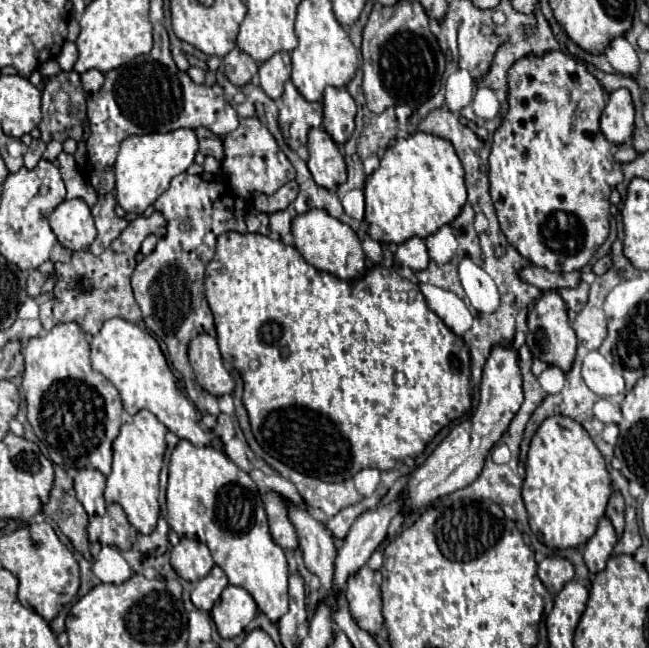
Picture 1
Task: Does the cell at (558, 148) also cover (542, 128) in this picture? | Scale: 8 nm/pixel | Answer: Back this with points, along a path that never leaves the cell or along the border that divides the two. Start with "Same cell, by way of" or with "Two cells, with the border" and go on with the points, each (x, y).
Same cell, by way of (551, 132)

